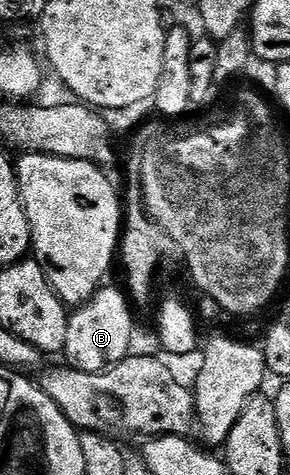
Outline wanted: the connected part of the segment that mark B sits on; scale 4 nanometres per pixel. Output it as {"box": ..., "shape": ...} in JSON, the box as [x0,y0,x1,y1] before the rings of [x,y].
{"box":[63,287,133,372],"shape":[[[100,287],[91,300],[79,305],[68,317],[63,355],[68,356],[67,363],[71,367],[83,372],[104,372],[125,360],[133,351],[133,305],[119,287],[118,289],[108,287]]]}

